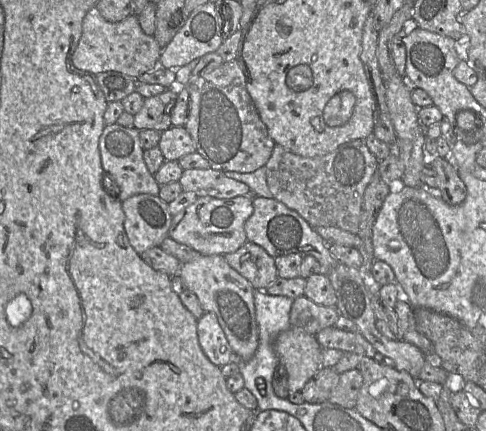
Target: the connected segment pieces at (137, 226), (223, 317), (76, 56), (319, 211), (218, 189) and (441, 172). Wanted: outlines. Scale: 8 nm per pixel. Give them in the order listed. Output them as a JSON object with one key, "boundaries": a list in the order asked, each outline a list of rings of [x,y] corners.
{"boundaries":[[[[136,194],[123,200],[122,208],[125,215],[124,229],[136,252],[142,254],[150,248],[160,247],[169,235],[173,220],[168,203],[152,194]]],[[[201,255],[183,263],[178,272],[186,288],[194,293],[205,312],[214,314],[222,327],[237,361],[251,359],[259,346],[254,292],[251,283],[233,269],[221,255]]],[[[92,7],[83,20],[82,35],[71,55],[71,63],[75,68],[92,75],[114,71],[139,77],[159,67],[162,50],[155,37],[142,30],[138,16],[131,15],[124,20],[110,22]]],[[[365,140],[349,141],[329,154],[312,158],[296,155],[276,144],[265,165],[266,181],[272,198],[297,212],[311,227],[337,227],[357,234],[362,239],[370,238],[376,218],[376,215],[366,215],[366,211],[363,211],[363,196],[378,167],[379,161],[370,152]]],[[[212,168],[186,169],[178,182],[183,192],[192,192],[198,197],[230,199],[237,196],[256,196],[246,184],[228,178],[222,171]]],[[[437,157],[429,167],[435,172],[439,196],[450,205],[460,204],[466,197],[466,186],[455,166],[455,161]]]]}

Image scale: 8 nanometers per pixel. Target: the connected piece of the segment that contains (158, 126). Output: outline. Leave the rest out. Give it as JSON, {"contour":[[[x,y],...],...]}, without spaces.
{"contour":[[[178,86],[163,93],[145,98],[142,109],[134,115],[134,128],[152,129],[160,133],[172,127],[170,112],[176,103]]]}

